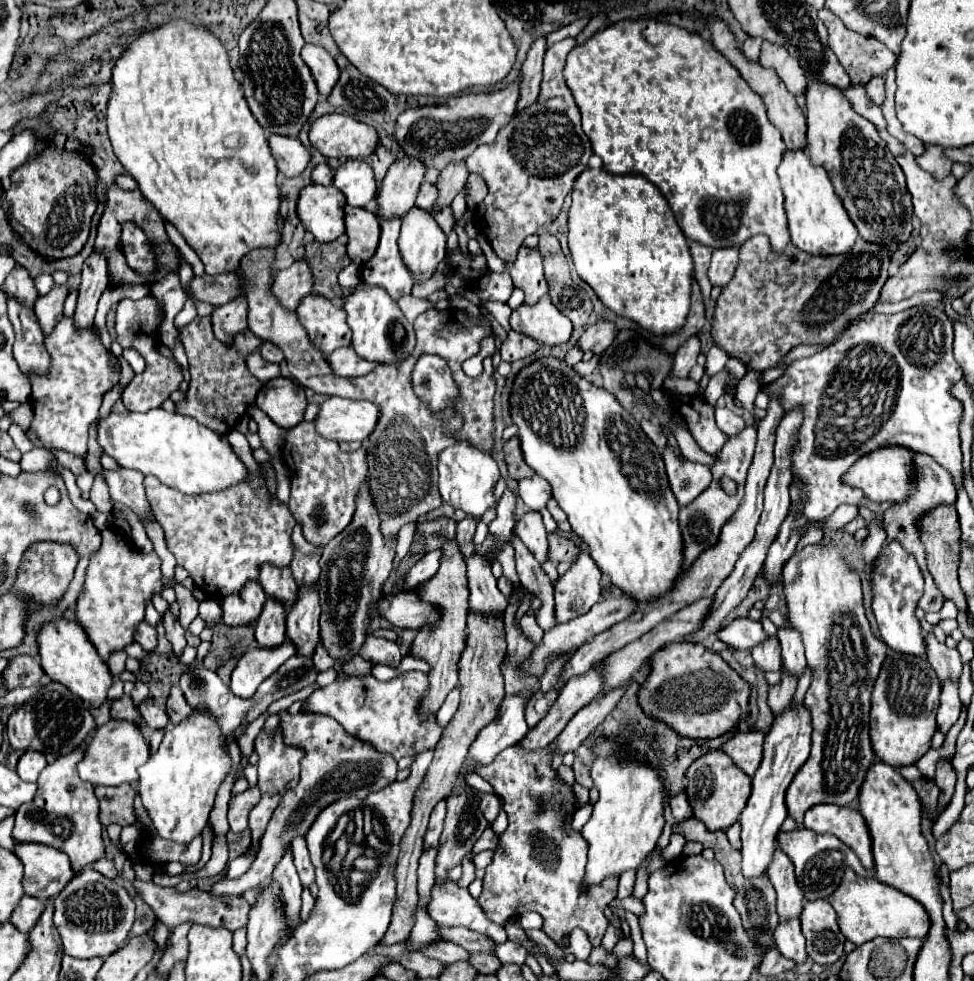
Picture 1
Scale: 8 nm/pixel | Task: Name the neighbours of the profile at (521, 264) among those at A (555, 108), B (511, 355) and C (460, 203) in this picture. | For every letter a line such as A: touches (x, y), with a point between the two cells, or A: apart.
A: touches (516, 254)
B: apart
C: apart

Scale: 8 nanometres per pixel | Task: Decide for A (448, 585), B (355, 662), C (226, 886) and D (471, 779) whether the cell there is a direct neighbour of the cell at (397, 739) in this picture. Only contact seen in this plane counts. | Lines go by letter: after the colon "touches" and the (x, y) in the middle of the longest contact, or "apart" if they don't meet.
A: touches (424, 698)
B: touches (359, 675)
C: touches (351, 733)
D: apart

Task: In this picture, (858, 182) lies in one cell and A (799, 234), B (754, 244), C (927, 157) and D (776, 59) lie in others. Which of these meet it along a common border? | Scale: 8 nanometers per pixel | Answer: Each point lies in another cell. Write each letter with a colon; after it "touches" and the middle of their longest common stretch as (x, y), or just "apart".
A: touches (834, 190)
B: touches (872, 241)
C: apart
D: touches (804, 94)

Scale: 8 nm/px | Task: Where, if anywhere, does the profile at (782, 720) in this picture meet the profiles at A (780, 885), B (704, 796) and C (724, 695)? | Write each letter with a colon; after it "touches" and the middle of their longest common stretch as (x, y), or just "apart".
A: touches (771, 858)
B: touches (747, 799)
C: apart

